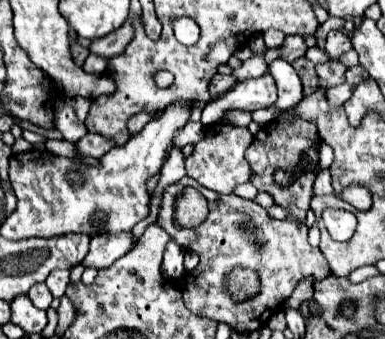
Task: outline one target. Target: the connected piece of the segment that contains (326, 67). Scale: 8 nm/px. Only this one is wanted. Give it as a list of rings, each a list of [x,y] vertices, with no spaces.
[[[331,60],[327,64],[317,64],[317,76],[331,88],[345,82],[347,68],[339,60]]]

